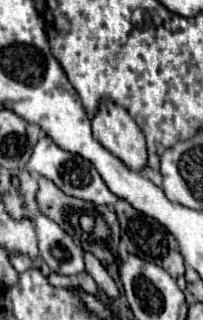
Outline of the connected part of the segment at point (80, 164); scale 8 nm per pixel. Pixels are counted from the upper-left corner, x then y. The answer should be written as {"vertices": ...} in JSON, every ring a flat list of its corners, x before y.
{"vertices":[[42,134,42,138,38,140,38,146,34,146,34,152,32,152,30,162,26,164,26,170,50,178,62,192,66,192,66,194,70,194,74,198,88,200,88,202,92,202,96,206,98,204,116,204,118,202,118,198,108,190,108,186,100,178,98,170,88,160,84,160,82,156,76,156,76,154,70,154,70,152,58,148,46,134]]}

